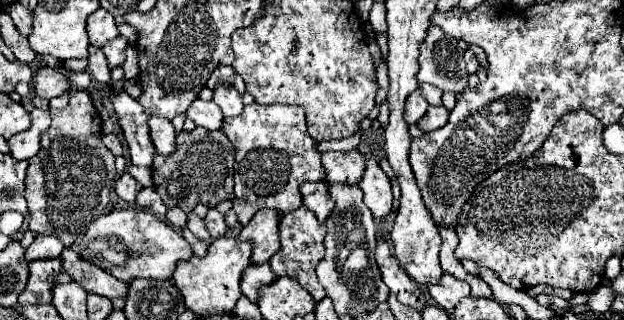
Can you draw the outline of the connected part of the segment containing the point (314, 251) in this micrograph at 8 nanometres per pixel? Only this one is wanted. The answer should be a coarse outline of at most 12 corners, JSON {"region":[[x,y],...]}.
{"region":[[307,207],[279,221],[275,275],[325,297],[315,269],[325,255],[325,225]]}

